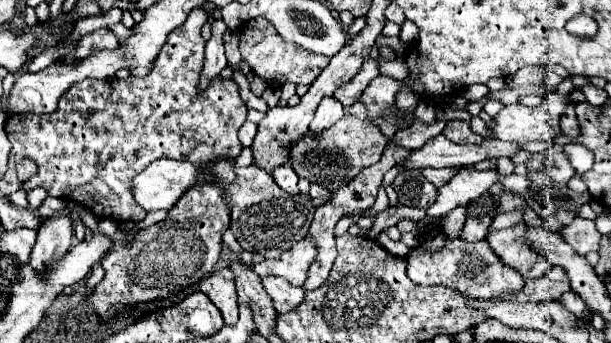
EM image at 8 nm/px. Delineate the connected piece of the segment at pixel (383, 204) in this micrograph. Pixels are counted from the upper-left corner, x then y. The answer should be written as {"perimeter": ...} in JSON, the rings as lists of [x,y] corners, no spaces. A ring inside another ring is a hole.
{"perimeter":[[[381,186],[379,188],[379,194],[377,194],[377,202],[375,202],[375,206],[373,208],[369,208],[369,210],[363,210],[363,212],[355,212],[355,214],[365,214],[365,216],[375,216],[375,214],[379,214],[379,212],[383,212],[387,206],[389,206],[389,198],[385,196],[385,186]]]}

